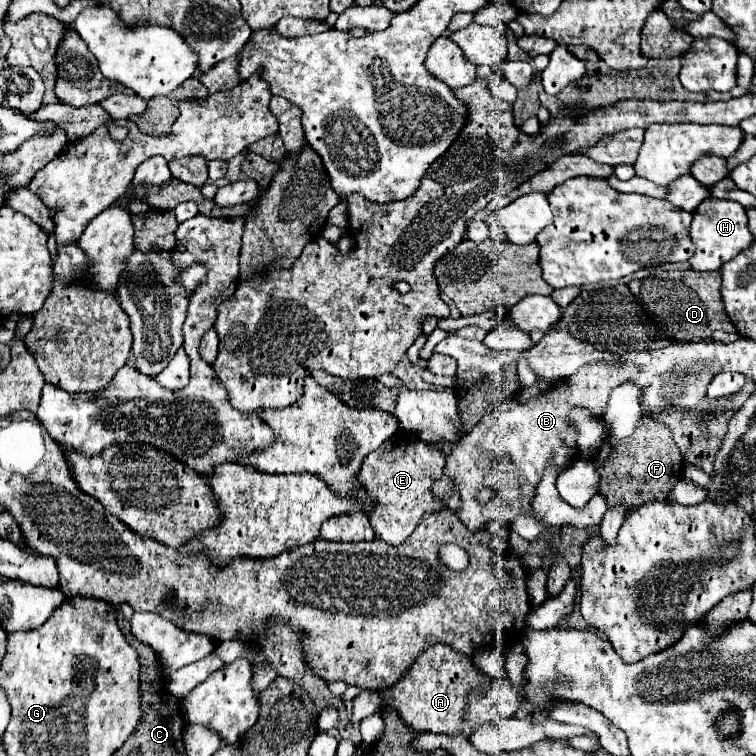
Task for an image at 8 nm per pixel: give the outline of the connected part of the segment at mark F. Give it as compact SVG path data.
M649 414L639 420L633 436L617 440L613 444L607 444L605 440L595 452L593 462L597 472L601 474L599 488L605 494L607 504L623 504L629 508L641 506L651 500L669 500L669 492L679 482L683 470L683 454L677 448L671 430Z

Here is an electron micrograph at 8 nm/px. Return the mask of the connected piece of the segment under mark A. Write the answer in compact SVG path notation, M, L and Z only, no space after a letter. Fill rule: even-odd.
M435 644L423 650L423 654L413 662L411 670L407 670L407 674L395 682L395 686L377 690L381 700L379 714L395 710L413 730L457 734L459 726L463 726L463 706L467 706L467 694L471 694L471 690L483 690L487 682L491 682L491 676L475 668L469 656L455 652L447 644Z

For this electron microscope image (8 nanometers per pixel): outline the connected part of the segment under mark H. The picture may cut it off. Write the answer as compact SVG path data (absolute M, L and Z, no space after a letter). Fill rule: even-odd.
M713 196L705 198L693 212L691 240L695 244L695 254L689 260L691 268L693 270L719 270L723 262L731 260L741 250L749 248L749 244L753 242L753 236L747 228L745 208L733 200L721 200Z

